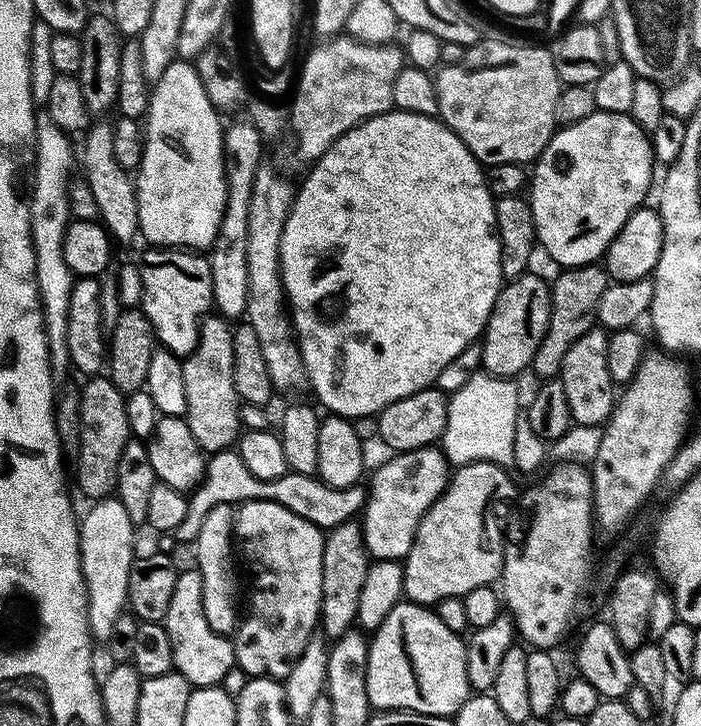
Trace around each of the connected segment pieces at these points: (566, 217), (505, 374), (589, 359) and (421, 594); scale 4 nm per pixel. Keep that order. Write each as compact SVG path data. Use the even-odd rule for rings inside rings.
M597 110L584 121L561 127L539 160L535 161L536 173L530 176L530 203L536 238L539 247L548 251L554 263L564 268L584 268L595 260L603 261L626 222L645 207L647 200L644 199L652 188L652 175L656 172L657 153L646 128L644 132L634 117L632 114L623 116Z
M532 275L519 276L518 279L505 283L500 290L500 297L482 337L483 371L489 376L510 380L520 378L524 371L527 373L538 354L538 346L542 346L542 338L546 338L546 330L550 330L554 292L553 289L548 289L548 284L542 277Z
M594 330L581 338L566 354L566 362L562 362L562 370L558 377L562 390L566 390L566 398L570 405L573 425L584 428L603 429L618 403L618 386L614 378L610 378L610 342L609 333Z
M449 483L442 498L420 521L414 546L404 565L404 595L413 604L439 606L443 600L458 600L474 590L495 585L504 575L504 550L506 539L492 504L504 500L504 488L500 484Z

